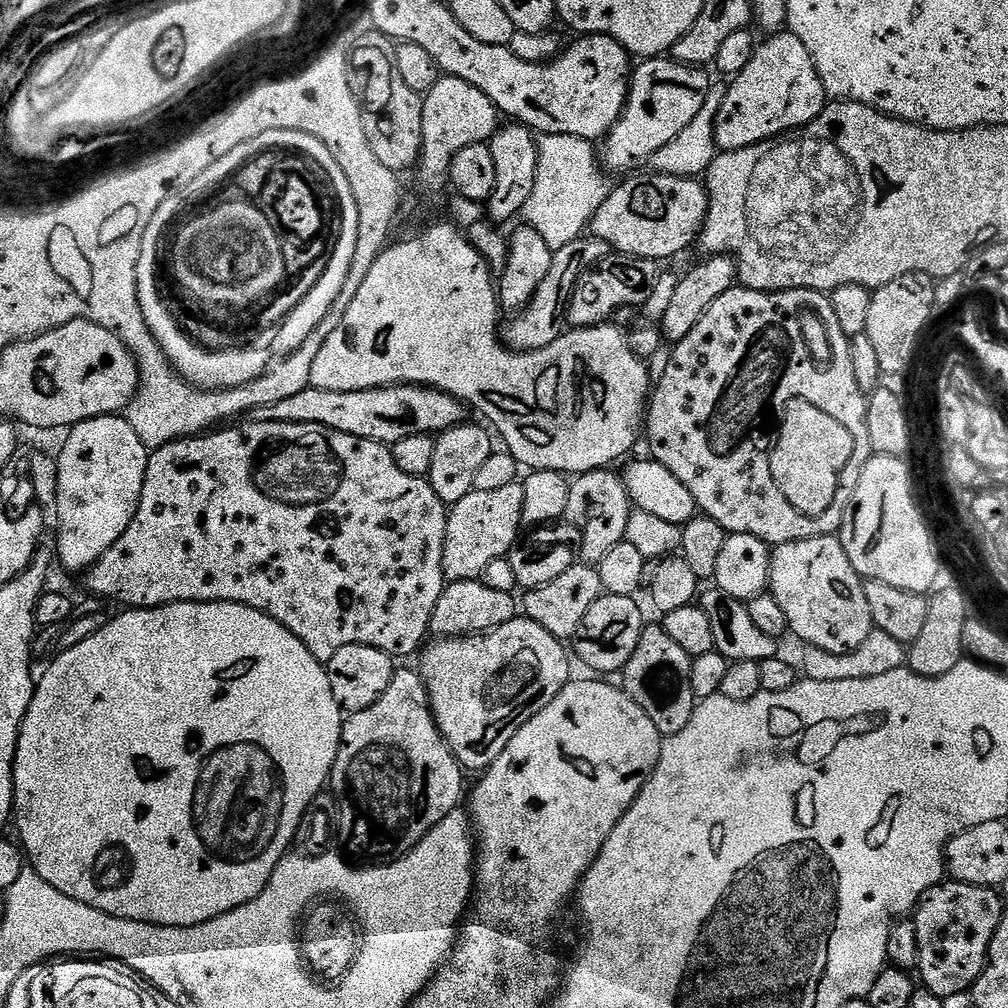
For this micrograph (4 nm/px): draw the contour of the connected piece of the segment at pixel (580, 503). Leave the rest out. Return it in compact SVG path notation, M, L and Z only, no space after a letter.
M584 474L578 482L572 484L570 502L566 502L566 517L571 520L588 520L584 524L584 534L580 538L579 559L593 566L609 553L614 546L623 543L628 531L628 519L634 511L624 490L624 481L619 475L608 476L601 484L596 484L597 477Z

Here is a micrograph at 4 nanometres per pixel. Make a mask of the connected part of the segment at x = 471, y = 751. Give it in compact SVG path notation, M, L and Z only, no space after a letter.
M527 618L511 620L502 626L492 629L491 632L482 632L475 636L450 636L436 638L433 641L432 645L429 643L423 649L422 655L419 657L421 660L420 665L418 665L418 671L424 678L424 685L428 691L428 701L432 707L432 716L436 719L436 725L440 727L444 741L448 743L448 751L456 755L456 763L461 769L480 768L479 770L487 770L498 758L498 754L502 754L502 750L506 750L510 738L514 738L514 734L518 734L518 730L522 730L522 726L526 726L526 722L530 722L530 718L534 718L534 714L538 714L546 706L550 706L550 702L554 702L557 694L570 683L570 675L568 676L569 649L567 652L564 649L567 647L561 641L556 640L554 634L550 634L550 630L542 630L542 626L538 626L538 622Z

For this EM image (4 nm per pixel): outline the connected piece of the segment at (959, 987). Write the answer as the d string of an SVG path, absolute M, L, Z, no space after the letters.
M941 882L928 892L914 909L916 933L918 934L918 973L923 987L929 988L941 998L960 996L969 991L976 979L982 974L988 962L988 947L998 930L1000 920L1006 914L1006 908L1000 901L996 888L983 888L977 884L957 884L955 882Z

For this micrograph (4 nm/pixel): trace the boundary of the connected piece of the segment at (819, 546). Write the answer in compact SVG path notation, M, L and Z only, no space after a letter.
M817 534L814 538L802 538L798 542L777 544L772 548L772 565L770 566L770 595L786 614L788 632L802 638L814 646L822 646L822 650L830 650L830 654L846 654L850 650L858 650L862 642L874 630L870 618L870 605L866 602L864 580L854 570L850 558L846 558L846 550L842 546L839 535L824 536Z

